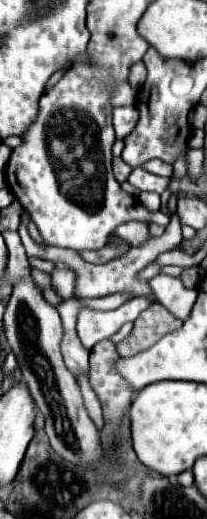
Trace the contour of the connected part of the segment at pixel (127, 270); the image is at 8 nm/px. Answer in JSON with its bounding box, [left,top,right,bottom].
[20,215,182,299]

